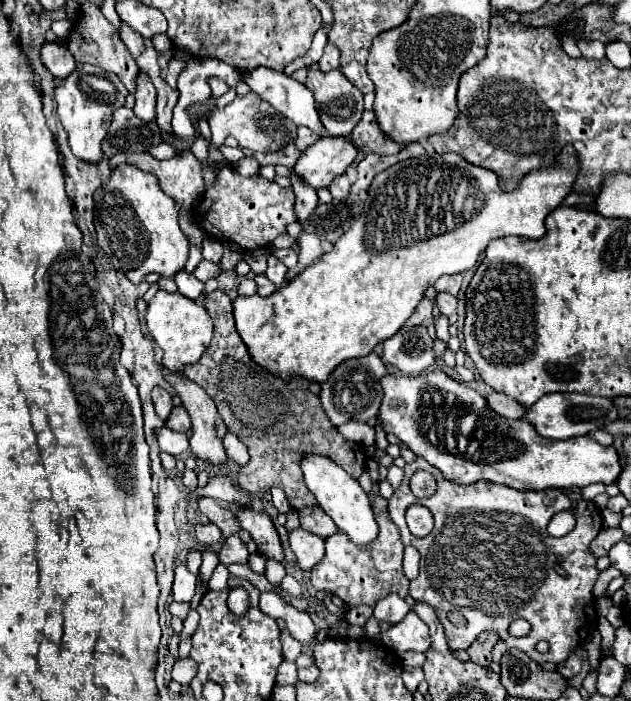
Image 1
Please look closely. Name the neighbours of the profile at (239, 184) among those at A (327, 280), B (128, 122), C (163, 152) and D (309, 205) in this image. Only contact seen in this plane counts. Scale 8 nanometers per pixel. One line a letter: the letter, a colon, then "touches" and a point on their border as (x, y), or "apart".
A: apart
B: apart
C: apart
D: touches (294, 202)

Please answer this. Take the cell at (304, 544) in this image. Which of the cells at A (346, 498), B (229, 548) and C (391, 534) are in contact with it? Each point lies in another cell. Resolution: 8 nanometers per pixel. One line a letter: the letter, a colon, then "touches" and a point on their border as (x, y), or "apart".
A: apart
B: apart
C: touches (321, 557)

